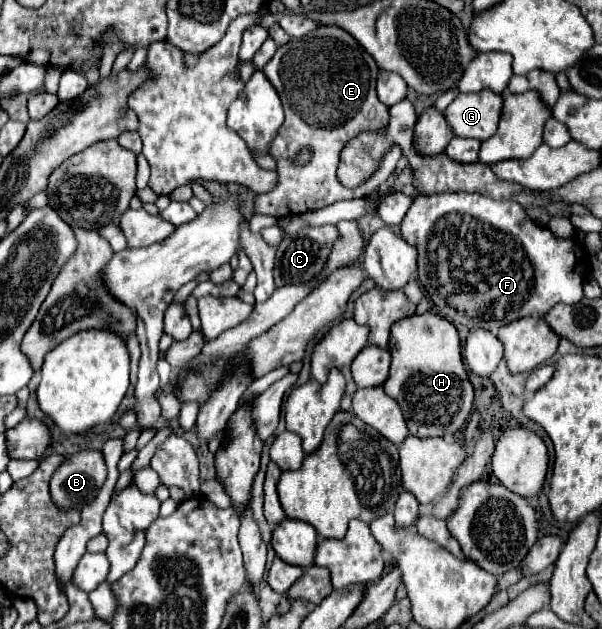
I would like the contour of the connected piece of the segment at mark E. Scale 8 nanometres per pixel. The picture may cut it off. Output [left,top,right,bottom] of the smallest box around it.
[256,25,402,219]

